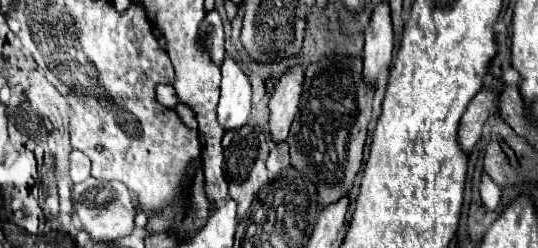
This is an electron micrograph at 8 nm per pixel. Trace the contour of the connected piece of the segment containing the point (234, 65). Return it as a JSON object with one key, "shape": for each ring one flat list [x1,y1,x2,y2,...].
{"shape":[[226,56,222,64,222,94,218,104,218,120,224,126,224,130,234,130,246,124,250,114,250,102,252,102,252,86,250,78,244,74,240,64]]}

